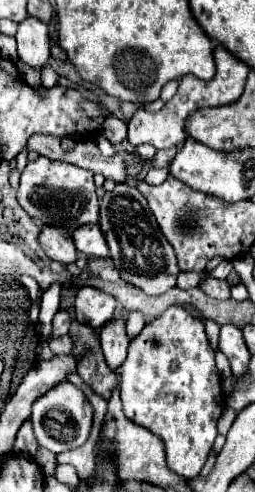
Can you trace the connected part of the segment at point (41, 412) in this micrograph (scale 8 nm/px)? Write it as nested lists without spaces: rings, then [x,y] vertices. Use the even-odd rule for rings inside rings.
[[[64,381],[64,383],[56,385],[44,397],[40,397],[34,403],[32,417],[30,417],[40,447],[44,447],[52,453],[64,453],[68,449],[80,447],[90,435],[92,419],[94,419],[94,409],[88,401],[88,397],[84,395],[82,389],[78,389],[70,381]]]

